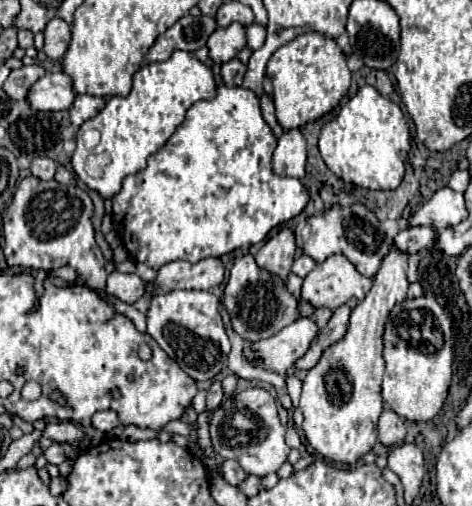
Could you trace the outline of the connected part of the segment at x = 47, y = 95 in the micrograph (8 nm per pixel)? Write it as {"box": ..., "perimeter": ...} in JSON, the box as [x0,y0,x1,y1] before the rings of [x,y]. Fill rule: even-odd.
{"box":[28,71,74,111],"perimeter":[[[52,71],[40,77],[28,89],[28,103],[34,111],[62,111],[74,103],[72,79],[62,71]]]}

